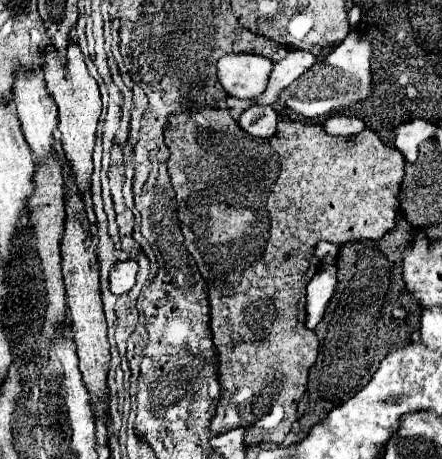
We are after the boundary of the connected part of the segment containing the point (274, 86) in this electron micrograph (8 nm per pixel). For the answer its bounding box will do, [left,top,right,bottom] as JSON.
[252,50,318,104]

